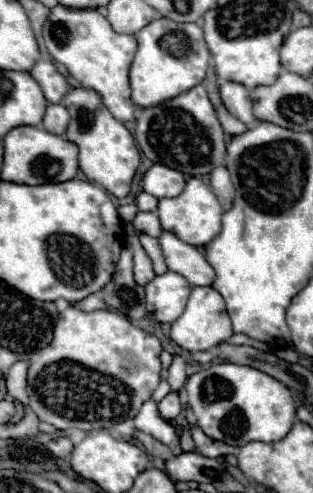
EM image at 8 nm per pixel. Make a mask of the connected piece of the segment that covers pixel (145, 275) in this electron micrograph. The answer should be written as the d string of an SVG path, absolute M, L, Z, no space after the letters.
M126 225L126 231L128 231L128 245L130 245L132 251L134 251L134 279L136 279L138 285L144 287L148 281L154 279L156 273L154 273L152 261L148 259L146 251L142 249L142 245L140 245L140 241L138 241L138 237L136 237L134 229L132 229L132 225Z

